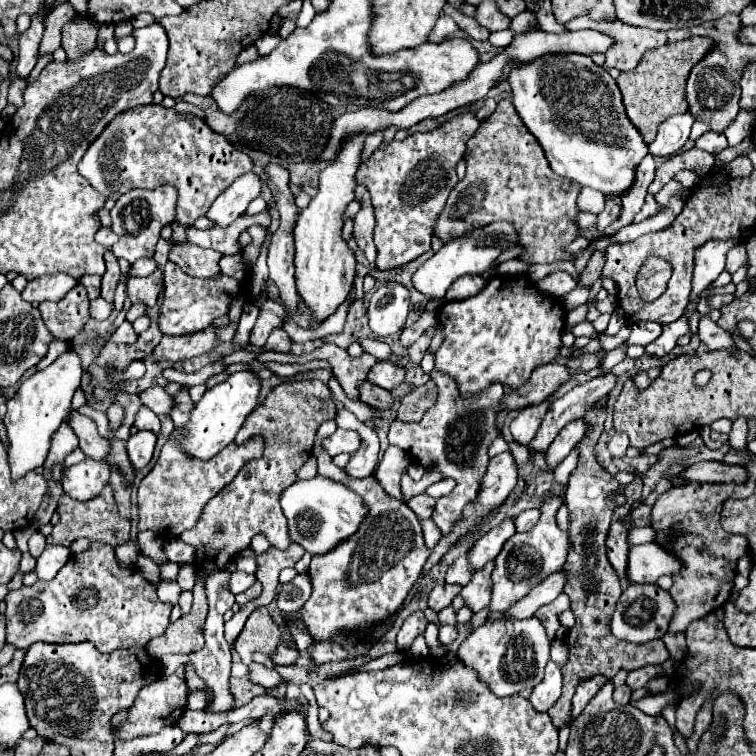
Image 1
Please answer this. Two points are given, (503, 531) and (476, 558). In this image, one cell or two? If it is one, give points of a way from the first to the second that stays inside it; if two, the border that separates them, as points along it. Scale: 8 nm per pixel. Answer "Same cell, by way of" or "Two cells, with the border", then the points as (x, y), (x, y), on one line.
Same cell, by way of (487, 544)

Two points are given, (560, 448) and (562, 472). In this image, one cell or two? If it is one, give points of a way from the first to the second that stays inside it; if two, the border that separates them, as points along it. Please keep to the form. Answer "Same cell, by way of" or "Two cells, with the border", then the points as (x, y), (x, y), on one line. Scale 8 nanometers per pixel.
Two cells, with the border (553, 471), (566, 457), (568, 457), (573, 448), (579, 445)

